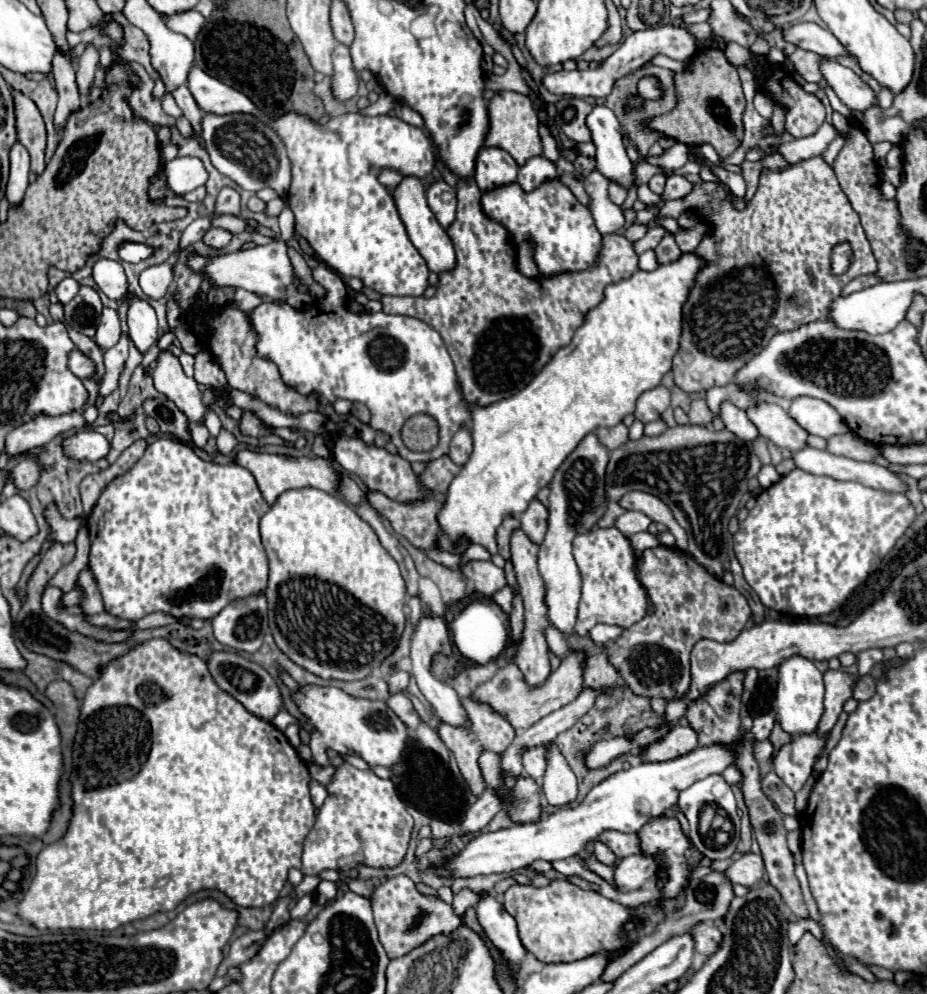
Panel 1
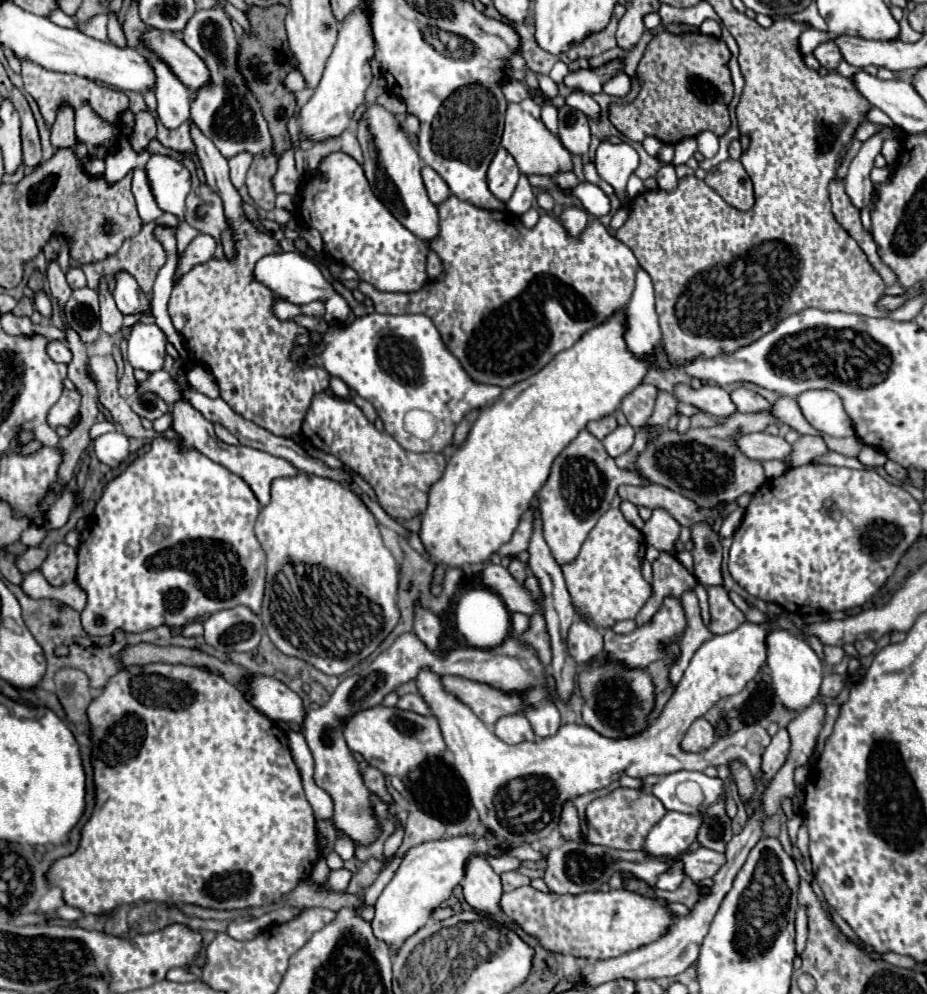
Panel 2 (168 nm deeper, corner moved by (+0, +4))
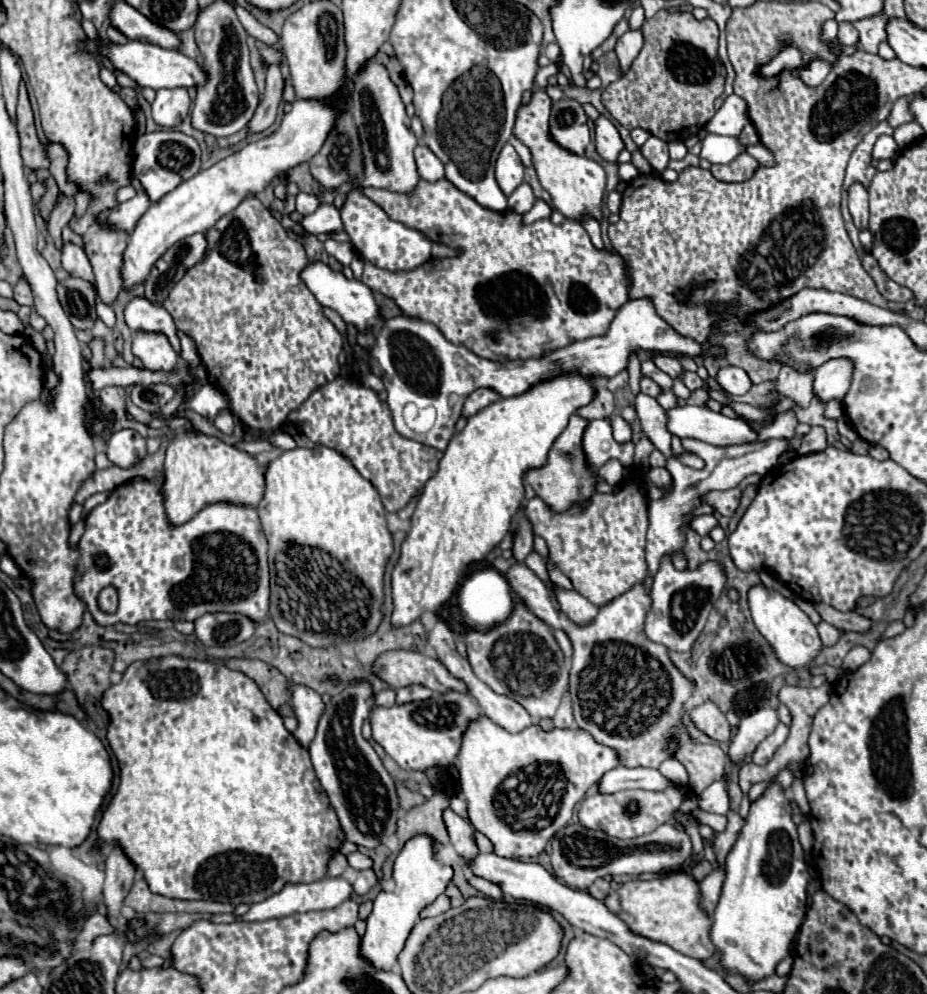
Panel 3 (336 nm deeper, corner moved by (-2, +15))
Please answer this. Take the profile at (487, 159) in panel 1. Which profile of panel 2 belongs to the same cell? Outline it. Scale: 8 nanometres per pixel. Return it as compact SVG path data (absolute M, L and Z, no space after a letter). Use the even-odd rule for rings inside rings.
M500 148L488 168L488 188L490 192L502 200L502 202L508 202L514 188L516 188L516 182L520 178L520 170L516 166L516 160L504 150Z

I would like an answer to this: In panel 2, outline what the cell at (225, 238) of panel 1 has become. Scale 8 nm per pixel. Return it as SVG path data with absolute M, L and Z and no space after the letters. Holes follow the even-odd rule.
M198 234L186 246L186 250L182 254L178 254L178 264L176 264L176 272L174 272L172 282L176 284L182 274L190 272L198 264L208 262L214 256L214 250L216 250L216 240L212 236L208 236L208 234Z

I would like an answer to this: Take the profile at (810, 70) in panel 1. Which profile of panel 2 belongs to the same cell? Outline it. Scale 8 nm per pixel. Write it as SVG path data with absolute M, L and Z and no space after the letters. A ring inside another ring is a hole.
M824 42L824 44L820 44L814 50L814 56L820 60L820 64L826 70L836 70L838 64L840 64L840 60L842 60L842 54L840 54L840 48L836 48L836 42Z

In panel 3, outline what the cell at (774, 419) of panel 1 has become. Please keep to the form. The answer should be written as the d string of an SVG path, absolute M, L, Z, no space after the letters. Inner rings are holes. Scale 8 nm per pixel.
M722 367L718 373L718 383L732 395L744 395L752 387L748 373L738 367Z

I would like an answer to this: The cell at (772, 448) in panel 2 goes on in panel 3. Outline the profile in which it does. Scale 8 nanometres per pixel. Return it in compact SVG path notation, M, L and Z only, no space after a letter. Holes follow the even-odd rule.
M684 405L668 411L668 431L678 437L700 439L710 445L754 443L758 431L740 417L726 417L708 407Z

